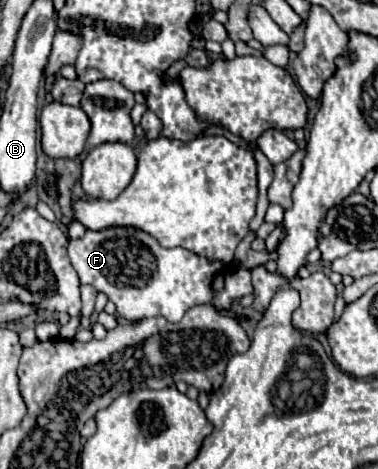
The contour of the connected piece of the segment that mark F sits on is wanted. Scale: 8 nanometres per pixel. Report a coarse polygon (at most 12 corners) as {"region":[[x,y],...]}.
{"region":[[124,227],[68,255],[118,315],[178,323],[224,269]]}

